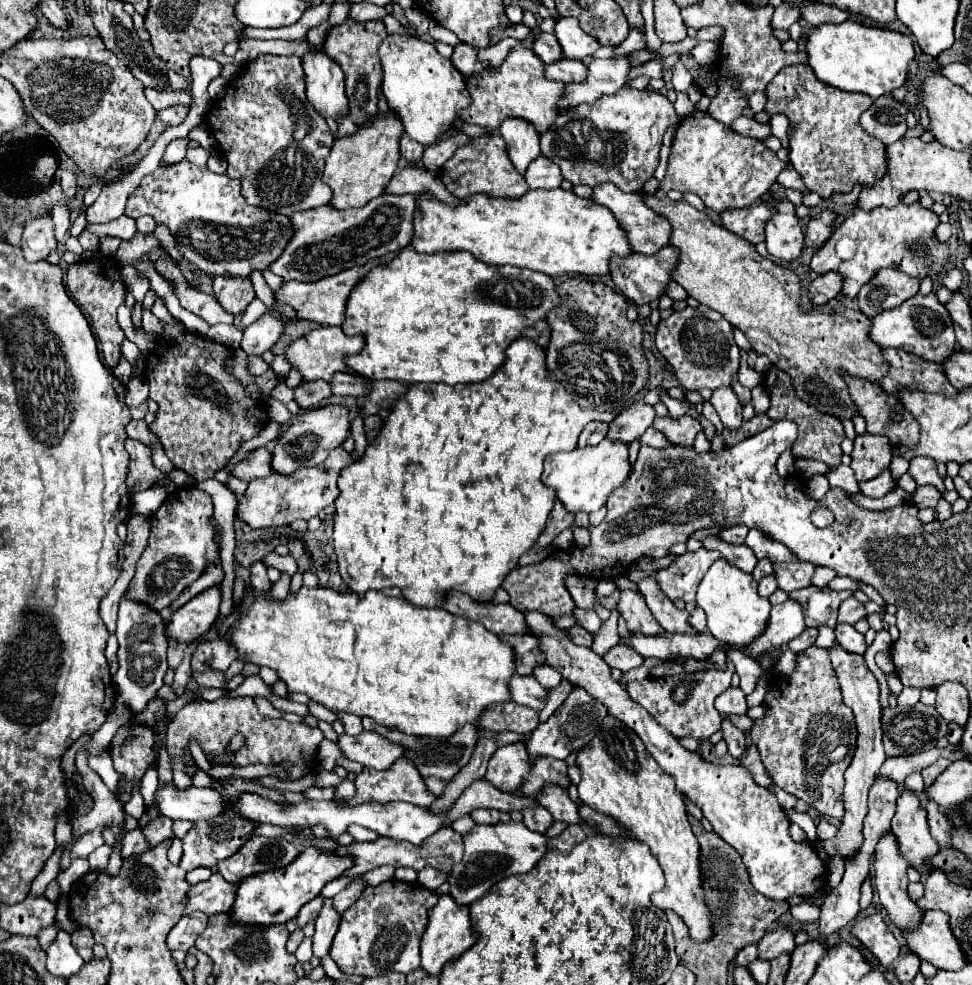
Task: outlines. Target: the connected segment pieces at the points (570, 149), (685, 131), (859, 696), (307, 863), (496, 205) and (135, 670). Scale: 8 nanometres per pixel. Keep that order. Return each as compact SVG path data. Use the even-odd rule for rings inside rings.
M626 87L626 91L604 95L592 105L578 105L560 113L554 127L540 137L540 147L542 155L554 159L564 179L574 185L598 187L602 183L614 183L622 191L642 191L658 167L662 135L676 123L674 105L662 93Z
M694 111L678 125L660 191L668 193L676 189L680 193L696 193L708 209L722 213L730 207L752 207L760 203L760 197L770 189L784 167L786 163L762 141L736 133L708 113Z
M834 643L828 649L832 667L838 675L840 687L842 687L842 695L844 695L844 703L852 709L854 717L856 717L856 729L858 729L858 745L856 745L856 753L854 759L850 763L850 767L846 769L846 787L844 787L844 807L846 813L842 817L842 827L838 829L838 835L834 837L834 841L830 843L822 843L816 841L818 847L822 847L828 855L840 853L844 859L848 855L854 855L854 849L858 849L858 843L862 841L862 821L866 817L866 799L868 799L868 791L874 783L874 775L878 773L878 767L882 767L886 753L884 753L884 745L882 745L882 709L878 703L878 695L880 695L880 687L876 677L872 675L872 671L868 669L866 661L862 655L856 653L848 653L840 647L840 643Z
M318 847L304 849L294 863L278 869L278 871L266 871L262 875L250 875L250 879L240 881L238 895L232 907L234 921L246 921L246 923L260 923L260 925L274 925L274 923L286 923L290 921L302 905L312 901L320 895L322 887L336 877L344 875L354 865L354 857L350 855L338 855L334 851L324 851Z
M536 189L522 199L496 199L474 195L458 207L440 203L434 195L418 195L422 215L414 213L414 249L418 253L468 251L488 265L514 265L556 275L608 277L612 257L632 255L628 233L618 219L592 199L564 189Z
M122 597L120 609L118 609L116 637L118 637L120 649L118 649L118 671L112 677L112 681L116 685L116 693L118 693L120 701L126 703L132 709L132 713L138 713L146 707L146 703L150 699L156 697L156 691L164 685L162 677L168 669L166 621L162 619L162 615L156 609L148 607L146 603Z

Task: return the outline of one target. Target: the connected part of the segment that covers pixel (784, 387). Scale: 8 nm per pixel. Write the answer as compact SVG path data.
M770 365L762 373L762 387L770 395L770 409L766 411L766 415L770 419L790 419L790 421L796 421L798 423L798 439L794 441L792 455L796 459L798 457L818 459L818 461L824 461L830 469L836 469L840 465L840 459L842 459L840 443L846 437L844 435L842 421L838 417L832 417L832 415L826 415L826 413L818 413L814 407L806 405L806 401L798 399L798 395L794 393L794 387L790 383L790 375L786 375L784 371L780 371L774 365Z

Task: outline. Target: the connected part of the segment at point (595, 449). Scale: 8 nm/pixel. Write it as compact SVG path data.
M604 439L598 445L588 445L584 449L576 447L574 451L550 455L544 463L544 475L542 481L548 487L556 489L556 497L566 505L568 511L598 511L602 505L606 505L606 497L624 485L624 481L632 473L632 463L628 461L628 443Z

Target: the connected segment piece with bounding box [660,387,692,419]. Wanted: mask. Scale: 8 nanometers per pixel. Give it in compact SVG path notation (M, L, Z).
M660 387L660 401L668 407L672 419L678 419L678 417L686 415L692 407L692 403L688 403L688 401L676 401L676 399L672 399L668 395L668 391L666 391L666 387Z

